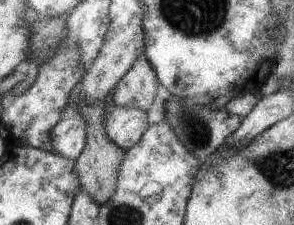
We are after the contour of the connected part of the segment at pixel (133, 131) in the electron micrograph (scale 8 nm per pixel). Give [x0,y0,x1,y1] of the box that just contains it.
[104,106,147,151]

